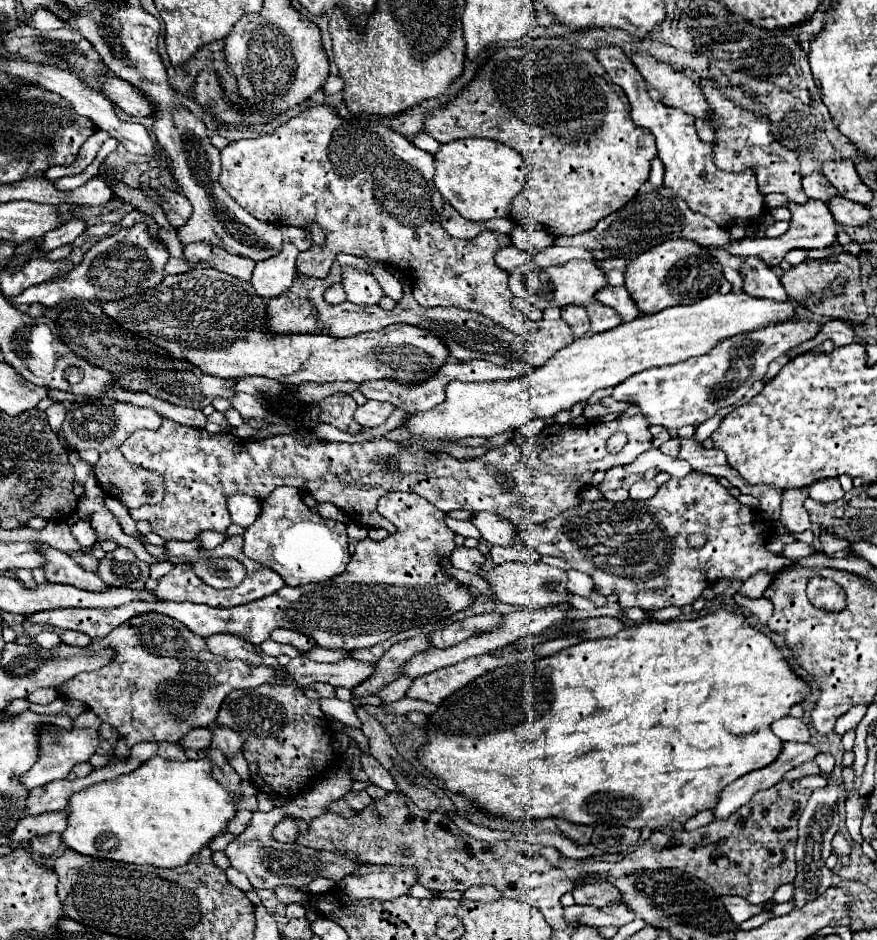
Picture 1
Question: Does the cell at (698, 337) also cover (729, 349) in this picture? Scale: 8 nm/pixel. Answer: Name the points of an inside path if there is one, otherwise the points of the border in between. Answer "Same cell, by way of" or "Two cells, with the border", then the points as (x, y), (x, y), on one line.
Two cells, with the border (653, 368), (679, 364), (684, 362), (684, 360), (708, 354), (714, 346), (717, 346), (725, 339), (778, 324)

